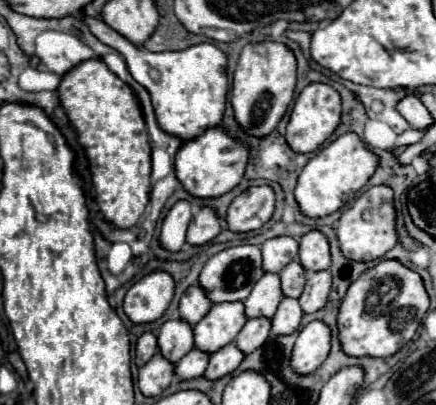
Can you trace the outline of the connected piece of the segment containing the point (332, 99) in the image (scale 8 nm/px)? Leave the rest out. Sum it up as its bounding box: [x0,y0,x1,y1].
[285,84,341,154]

